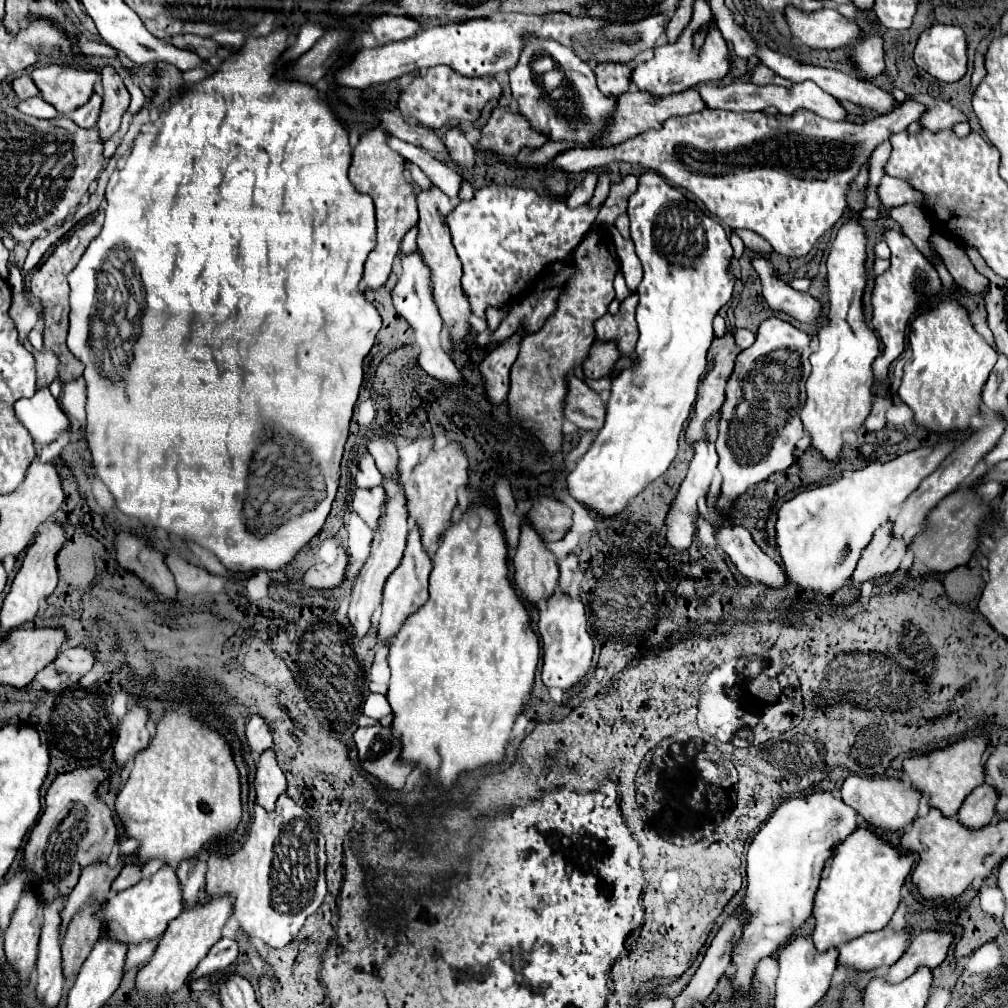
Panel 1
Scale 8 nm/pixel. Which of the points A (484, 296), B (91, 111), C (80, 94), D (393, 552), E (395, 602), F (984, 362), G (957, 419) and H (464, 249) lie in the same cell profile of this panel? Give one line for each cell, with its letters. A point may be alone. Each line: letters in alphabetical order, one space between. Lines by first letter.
A H
B
C
D
E
F G

